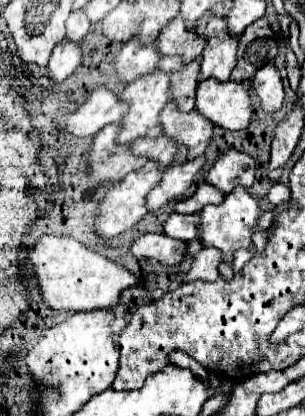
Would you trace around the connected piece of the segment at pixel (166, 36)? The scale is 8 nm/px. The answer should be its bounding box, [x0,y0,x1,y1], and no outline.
[154,17,206,61]

